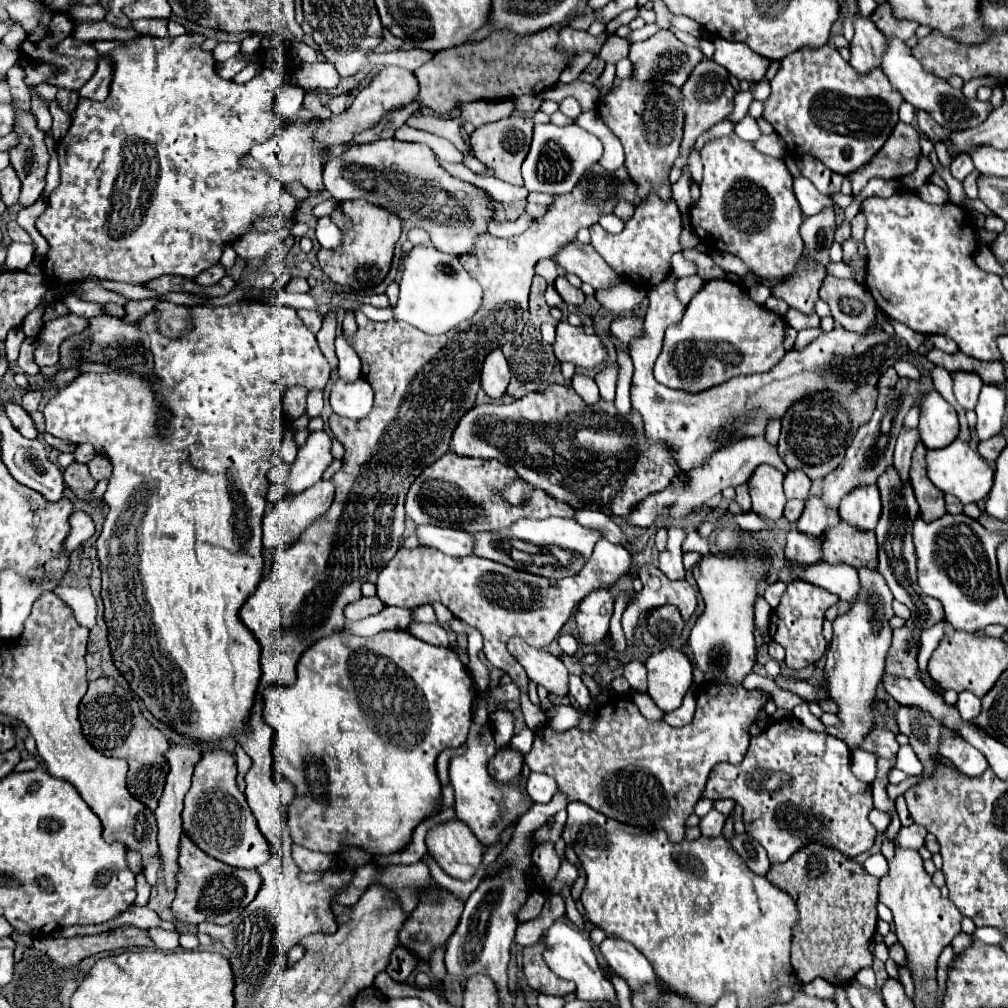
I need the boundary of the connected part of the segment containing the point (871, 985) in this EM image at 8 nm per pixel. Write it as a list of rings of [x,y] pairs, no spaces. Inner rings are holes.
[[[867,967],[867,969],[861,969],[857,975],[855,975],[855,979],[865,987],[865,989],[869,989],[869,991],[875,991],[877,989],[877,983],[875,983],[875,973],[873,973],[873,969],[871,967]]]

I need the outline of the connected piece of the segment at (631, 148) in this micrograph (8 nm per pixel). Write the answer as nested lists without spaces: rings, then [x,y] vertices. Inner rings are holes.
[[[631,75],[623,79],[607,97],[603,97],[599,103],[599,115],[603,117],[605,125],[609,125],[609,129],[619,137],[625,149],[625,167],[639,187],[639,199],[645,199],[651,191],[659,193],[661,199],[669,199],[669,171],[679,155],[685,123],[681,89],[665,81],[639,81],[635,75]]]

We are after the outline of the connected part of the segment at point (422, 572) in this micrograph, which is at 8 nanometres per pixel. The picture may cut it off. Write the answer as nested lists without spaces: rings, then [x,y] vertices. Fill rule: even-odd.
[[[607,539],[597,541],[591,559],[577,575],[559,581],[549,581],[547,577],[511,569],[507,565],[475,555],[451,557],[441,551],[435,551],[433,547],[415,547],[399,549],[391,563],[379,573],[375,585],[377,597],[385,605],[415,607],[431,601],[441,601],[457,619],[479,629],[483,635],[483,653],[487,661],[499,667],[503,673],[511,675],[511,679],[521,687],[520,706],[525,723],[532,731],[537,731],[546,723],[546,713],[529,700],[529,678],[525,675],[523,667],[507,651],[507,639],[511,635],[519,635],[529,645],[549,645],[583,597],[587,597],[591,591],[615,583],[629,569],[631,555],[627,553],[627,549],[623,549],[621,545],[613,545]]]

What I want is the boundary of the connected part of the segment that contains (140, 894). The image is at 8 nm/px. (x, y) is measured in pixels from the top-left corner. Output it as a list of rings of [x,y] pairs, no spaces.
[[[139,873],[139,875],[137,875],[137,899],[135,899],[135,905],[147,905],[147,901],[149,901],[149,891],[151,891],[149,883],[147,883],[145,877]]]

